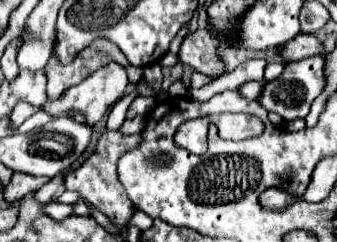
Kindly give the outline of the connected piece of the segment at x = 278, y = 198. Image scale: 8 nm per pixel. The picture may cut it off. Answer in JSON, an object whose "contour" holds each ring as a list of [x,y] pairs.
{"contour":[[[275,187],[261,193],[261,205],[263,205],[263,207],[269,207],[269,209],[287,207],[287,205],[291,205],[293,201],[295,201],[295,199],[293,199],[289,193],[285,193],[285,191],[281,191],[281,189],[275,189]]]}

